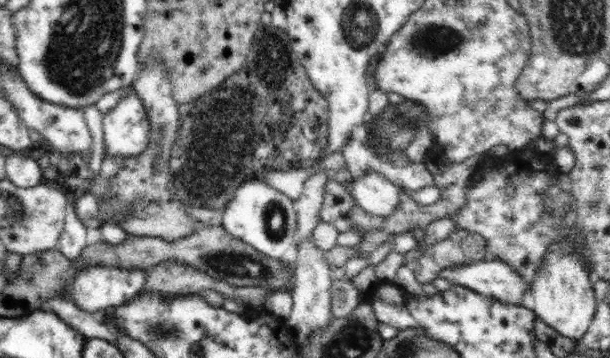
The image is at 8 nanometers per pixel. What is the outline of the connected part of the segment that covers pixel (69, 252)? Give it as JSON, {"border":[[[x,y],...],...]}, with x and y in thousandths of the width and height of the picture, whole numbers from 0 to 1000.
{"border":[[[110,542],[113,550],[111,578],[107,592],[107,626],[100,645],[100,659],[93,668],[92,696],[110,726],[123,732],[133,701],[141,690],[143,634],[123,595],[121,545]]]}

